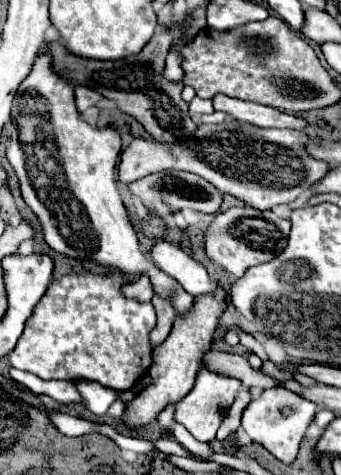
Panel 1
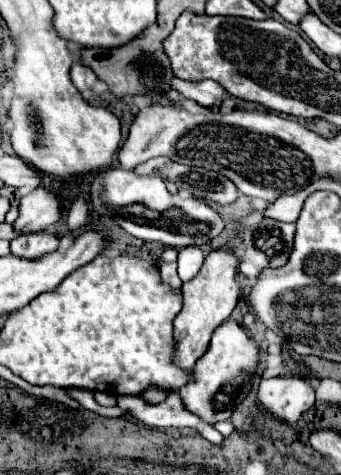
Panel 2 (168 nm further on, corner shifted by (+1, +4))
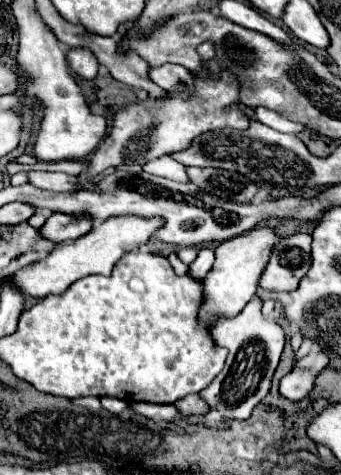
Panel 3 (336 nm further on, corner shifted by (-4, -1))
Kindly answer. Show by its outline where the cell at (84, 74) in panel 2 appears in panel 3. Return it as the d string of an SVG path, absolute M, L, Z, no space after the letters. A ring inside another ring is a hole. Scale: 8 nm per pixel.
M70 48L68 50L68 64L70 64L70 70L86 80L92 80L98 72L98 62L96 62L96 56L90 52L90 50L76 50L76 48Z

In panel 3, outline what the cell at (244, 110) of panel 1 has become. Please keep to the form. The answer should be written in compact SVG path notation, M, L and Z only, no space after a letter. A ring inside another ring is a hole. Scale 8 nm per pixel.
M164 64L148 70L148 78L164 90L172 90L174 86L192 86L192 74L178 64Z

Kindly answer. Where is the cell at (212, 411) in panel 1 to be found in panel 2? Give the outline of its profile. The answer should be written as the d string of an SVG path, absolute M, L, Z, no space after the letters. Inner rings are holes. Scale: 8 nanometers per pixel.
M235 321L221 323L213 333L207 353L193 367L193 381L179 389L185 409L209 425L215 425L217 421L227 421L235 405L249 393L253 385L251 375L255 373L255 367L257 345L253 343L253 339L245 333L245 329L239 323Z

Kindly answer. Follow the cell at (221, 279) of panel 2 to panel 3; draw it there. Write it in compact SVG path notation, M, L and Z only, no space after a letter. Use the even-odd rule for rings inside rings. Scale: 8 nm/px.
M258 226L250 232L244 232L232 240L222 242L216 248L214 268L204 278L204 306L200 308L200 316L208 324L214 324L218 316L232 316L240 312L246 306L246 302L256 294L260 274L268 264L268 258L270 258L272 246L276 246L276 240L280 240L280 236L276 234L274 228Z

